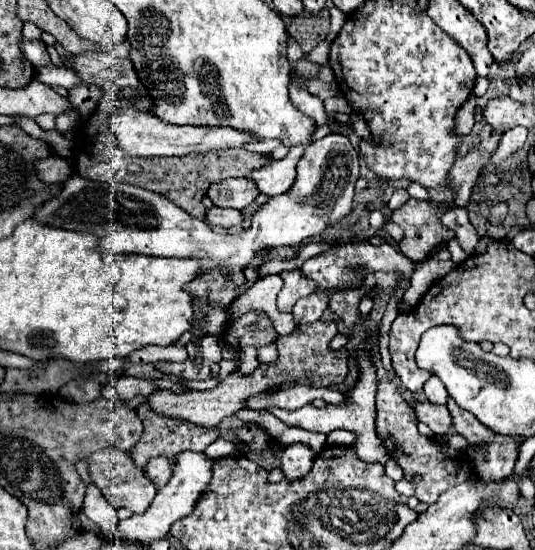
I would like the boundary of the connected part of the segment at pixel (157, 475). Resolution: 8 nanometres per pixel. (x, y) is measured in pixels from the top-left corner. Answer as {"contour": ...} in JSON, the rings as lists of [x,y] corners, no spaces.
{"contour":[[[151,458],[149,464],[145,466],[145,474],[157,488],[163,488],[173,476],[173,466],[175,466],[173,458]]]}

